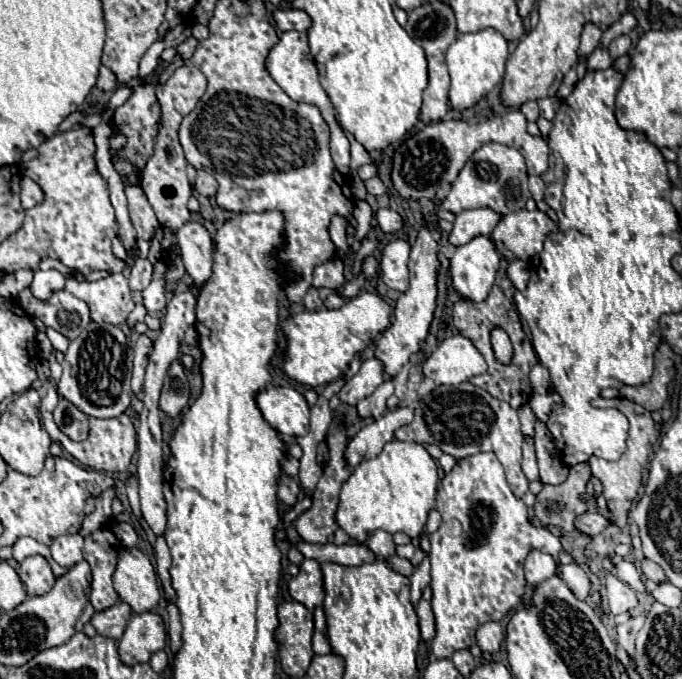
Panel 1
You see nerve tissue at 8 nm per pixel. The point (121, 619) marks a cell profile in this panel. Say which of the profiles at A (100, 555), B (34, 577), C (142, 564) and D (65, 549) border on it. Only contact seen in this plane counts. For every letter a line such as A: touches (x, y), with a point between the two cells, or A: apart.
A: touches (108, 607)
B: apart
C: touches (126, 604)
D: apart

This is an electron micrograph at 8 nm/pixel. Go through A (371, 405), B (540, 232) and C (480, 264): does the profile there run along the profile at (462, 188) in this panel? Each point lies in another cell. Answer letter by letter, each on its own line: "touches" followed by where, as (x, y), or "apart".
A: apart
B: touches (514, 211)
C: apart

